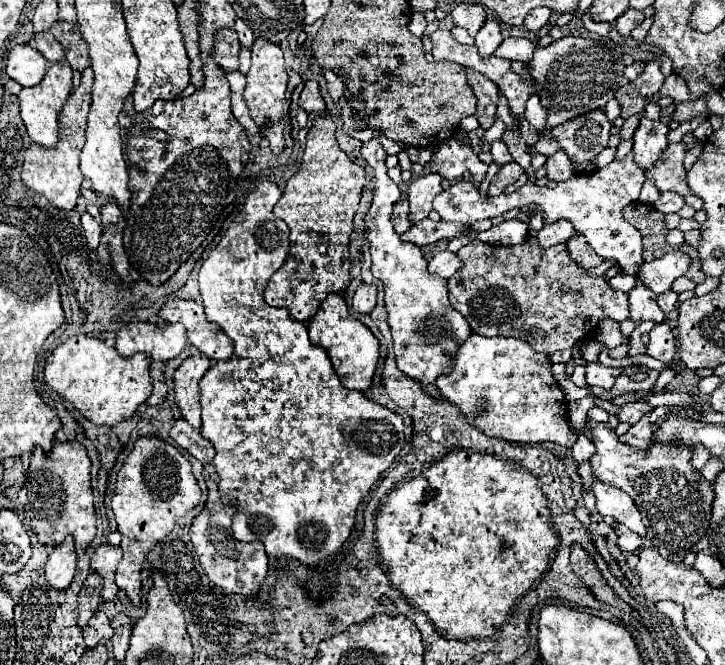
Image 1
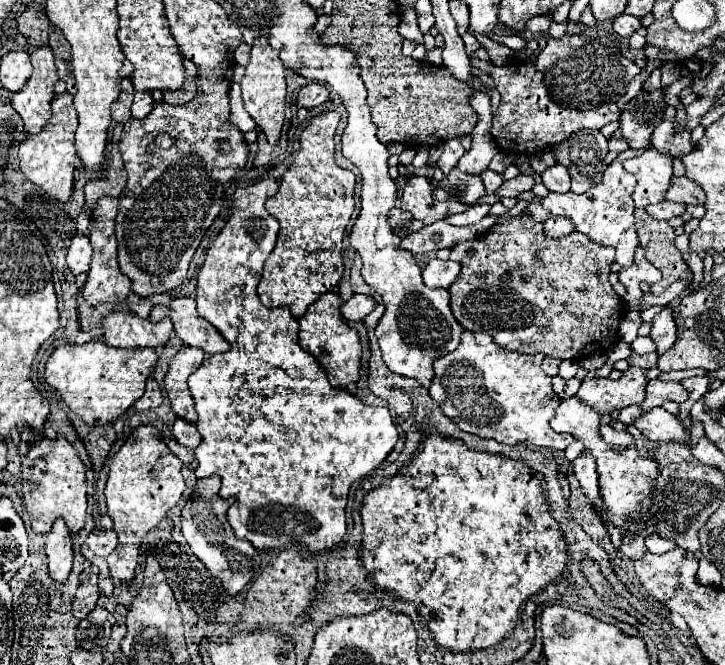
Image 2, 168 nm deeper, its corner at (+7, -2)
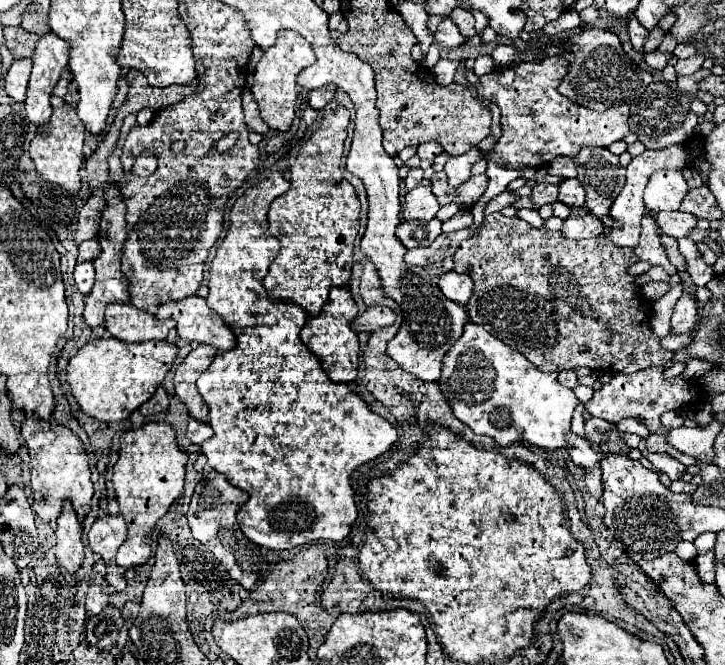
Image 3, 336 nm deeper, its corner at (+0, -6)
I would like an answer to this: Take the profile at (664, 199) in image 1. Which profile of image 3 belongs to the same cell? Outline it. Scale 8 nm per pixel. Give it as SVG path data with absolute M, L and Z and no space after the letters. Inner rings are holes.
M661 211L661 213L657 213L657 225L661 227L661 231L665 235L669 235L673 239L683 239L683 237L689 237L691 231L695 229L697 217L683 213L683 211L673 211L673 213Z

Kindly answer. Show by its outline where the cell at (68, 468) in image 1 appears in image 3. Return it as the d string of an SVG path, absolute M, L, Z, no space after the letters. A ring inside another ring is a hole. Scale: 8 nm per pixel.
M25 417L21 423L21 435L25 439L25 445L31 455L31 485L33 485L33 509L43 521L53 521L61 513L61 501L69 499L77 511L79 517L85 517L91 509L91 497L93 497L93 483L91 483L91 471L87 463L87 453L83 449L83 443L75 433L71 433L69 427L59 425L51 429L51 425L37 417Z

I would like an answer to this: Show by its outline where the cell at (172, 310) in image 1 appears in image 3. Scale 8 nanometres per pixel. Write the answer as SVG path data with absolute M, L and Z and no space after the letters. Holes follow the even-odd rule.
M185 297L181 301L169 301L159 305L157 319L171 317L177 325L177 333L185 341L209 343L219 351L229 351L235 347L233 331L223 323L221 315L207 307L203 297Z

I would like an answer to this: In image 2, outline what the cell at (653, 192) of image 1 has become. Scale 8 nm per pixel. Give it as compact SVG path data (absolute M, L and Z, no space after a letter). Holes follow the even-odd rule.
M646 145L642 155L624 161L624 169L638 179L636 191L632 195L636 207L648 207L664 199L666 187L672 179L670 155L660 153L658 149L654 149L654 145Z

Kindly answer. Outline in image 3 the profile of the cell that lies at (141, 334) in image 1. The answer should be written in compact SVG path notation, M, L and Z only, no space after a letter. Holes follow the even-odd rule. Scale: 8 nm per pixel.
M111 303L105 309L105 329L121 341L137 343L149 339L167 339L169 329L173 329L173 319L155 319L143 309L131 303Z

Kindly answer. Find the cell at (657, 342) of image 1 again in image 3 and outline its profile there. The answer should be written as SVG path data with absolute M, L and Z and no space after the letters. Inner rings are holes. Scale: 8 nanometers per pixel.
M683 293L675 305L673 317L671 317L671 325L673 325L673 333L691 333L695 329L695 323L699 321L699 313L697 313L697 301L691 293Z

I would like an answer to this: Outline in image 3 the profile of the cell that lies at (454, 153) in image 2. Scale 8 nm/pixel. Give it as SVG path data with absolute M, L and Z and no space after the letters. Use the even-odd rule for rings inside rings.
M553 55L545 63L519 63L515 67L499 67L479 79L475 85L477 95L485 101L497 103L501 109L501 137L489 151L473 147L461 157L451 157L445 165L445 173L453 187L459 187L471 177L473 164L481 157L495 161L505 169L545 167L555 157L577 157L581 147L607 147L613 141L621 141L629 133L629 105L609 107L605 111L593 111L563 97L557 87L565 77L569 63L563 55Z

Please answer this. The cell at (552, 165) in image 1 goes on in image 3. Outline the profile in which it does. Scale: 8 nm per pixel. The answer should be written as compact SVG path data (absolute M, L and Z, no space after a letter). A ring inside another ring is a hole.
M565 179L559 185L559 201L569 207L583 207L585 205L585 189L577 179Z

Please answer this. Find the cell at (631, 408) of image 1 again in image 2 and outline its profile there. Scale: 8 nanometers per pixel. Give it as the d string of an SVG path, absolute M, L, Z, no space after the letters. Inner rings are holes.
M654 407L650 411L644 411L634 423L634 427L640 429L644 437L650 441L662 443L662 441L682 441L686 443L690 433L684 429L684 425L662 407Z

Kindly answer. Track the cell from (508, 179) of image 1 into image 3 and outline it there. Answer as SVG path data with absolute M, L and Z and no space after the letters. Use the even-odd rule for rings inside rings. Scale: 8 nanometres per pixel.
M537 183L533 187L533 195L531 195L531 201L535 205L551 205L557 201L557 195L559 195L559 187L557 185L551 185L551 183Z

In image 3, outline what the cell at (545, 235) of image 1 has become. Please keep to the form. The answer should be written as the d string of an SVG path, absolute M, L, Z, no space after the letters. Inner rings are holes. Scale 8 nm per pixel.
M585 211L581 215L571 213L571 217L565 221L561 233L569 239L589 239L589 237L599 237L603 235L605 227L601 223L599 217L595 217L593 213Z

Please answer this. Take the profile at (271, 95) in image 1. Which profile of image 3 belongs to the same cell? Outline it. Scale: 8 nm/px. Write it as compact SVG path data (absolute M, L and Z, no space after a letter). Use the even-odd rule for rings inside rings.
M279 31L277 41L273 47L263 51L261 61L253 73L253 95L261 109L261 119L277 131L287 131L295 117L295 101L297 101L297 75L315 63L315 53L311 51L309 43L293 33L293 31Z

